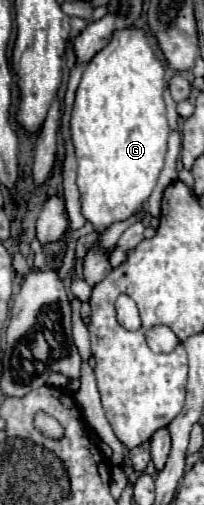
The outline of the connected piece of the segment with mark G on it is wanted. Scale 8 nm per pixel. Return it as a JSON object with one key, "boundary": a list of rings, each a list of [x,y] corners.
{"boundary":[[[126,28],[114,32],[112,42],[100,50],[88,64],[82,74],[82,80],[76,90],[76,100],[72,106],[70,134],[76,150],[76,186],[80,190],[82,216],[92,222],[98,234],[104,234],[110,224],[128,220],[148,202],[160,170],[164,168],[166,146],[168,146],[168,122],[164,106],[164,64],[156,58],[156,48],[150,44],[146,32],[138,28]]]}

